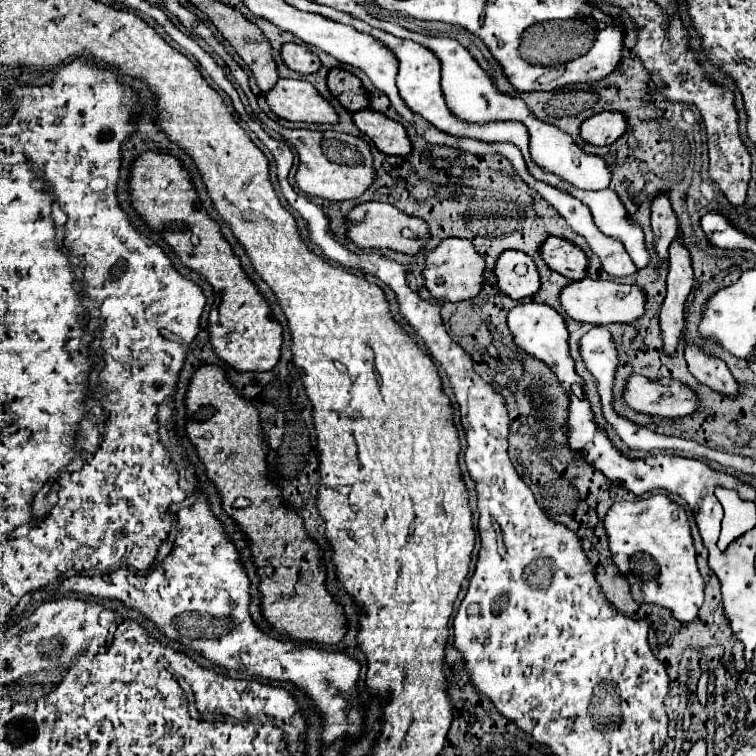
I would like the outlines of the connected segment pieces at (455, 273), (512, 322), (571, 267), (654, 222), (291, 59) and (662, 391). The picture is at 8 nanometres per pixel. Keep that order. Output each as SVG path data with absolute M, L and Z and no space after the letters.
M449 238L427 254L423 276L425 276L425 286L433 294L433 298L459 302L459 300L471 300L483 290L485 284L483 272L485 272L485 260L475 250L475 246L465 238Z
M519 304L509 312L509 330L515 336L515 344L525 348L531 356L537 356L539 360L543 360L545 364L549 364L553 368L553 372L557 374L559 382L563 384L563 388L571 394L571 384L575 384L579 380L577 372L575 372L575 362L569 354L569 332L567 332L567 324L565 318L551 306L547 304Z
M549 236L547 242L541 246L541 254L545 256L549 268L557 270L569 280L583 280L587 276L589 258L581 248L577 248L569 240Z
M663 192L651 202L651 226L655 234L655 250L661 260L667 260L667 248L677 236L677 214L671 208L669 196Z
M283 44L281 56L285 64L299 74L313 74L321 68L321 60L309 48L301 44Z
M633 374L625 388L625 402L637 410L651 416L689 416L699 408L697 394L687 384L673 378L649 380L645 376Z

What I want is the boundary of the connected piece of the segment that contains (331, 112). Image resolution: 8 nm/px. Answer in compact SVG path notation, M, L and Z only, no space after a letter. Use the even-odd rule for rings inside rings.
M281 78L265 94L271 110L291 122L337 124L339 116L331 102L327 102L311 82Z

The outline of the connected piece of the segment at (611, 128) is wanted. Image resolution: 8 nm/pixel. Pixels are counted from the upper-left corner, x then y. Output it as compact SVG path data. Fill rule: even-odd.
M611 110L611 112L601 112L585 120L581 126L581 136L589 144L595 146L607 146L619 140L627 132L627 118L623 112Z

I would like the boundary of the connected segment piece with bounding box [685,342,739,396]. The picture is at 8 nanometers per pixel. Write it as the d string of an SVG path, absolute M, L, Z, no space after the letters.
M691 342L685 344L685 360L689 364L691 374L699 382L707 384L709 388L713 388L713 390L717 390L717 392L721 392L725 396L737 394L739 384L735 382L735 378L731 376L729 368L727 368L727 364L723 360L703 352L699 346L695 346Z

